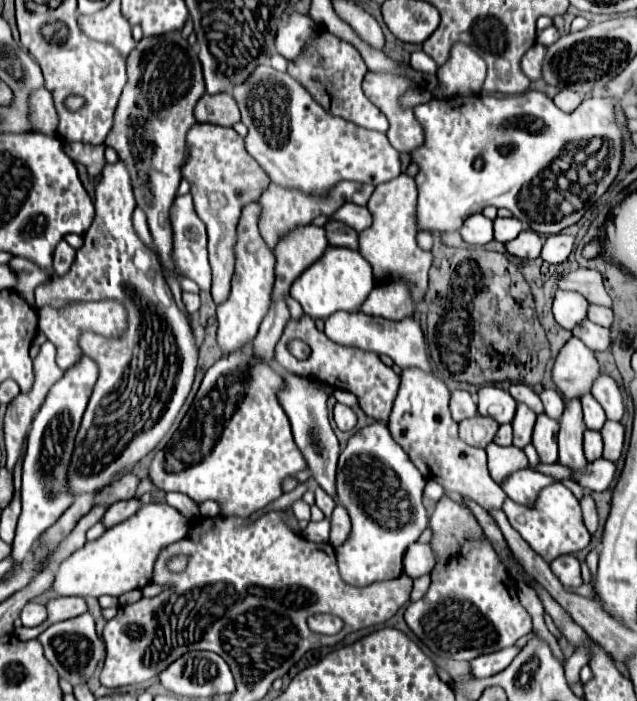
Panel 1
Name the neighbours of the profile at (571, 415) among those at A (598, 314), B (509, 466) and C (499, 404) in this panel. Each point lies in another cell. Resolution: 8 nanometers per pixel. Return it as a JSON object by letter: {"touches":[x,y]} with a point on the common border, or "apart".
{"A":"apart","B":"apart","C":"apart"}

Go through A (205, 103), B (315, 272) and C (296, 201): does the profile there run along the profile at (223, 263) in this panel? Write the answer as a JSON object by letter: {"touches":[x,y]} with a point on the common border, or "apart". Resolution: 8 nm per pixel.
{"A":{"touches":[215,124]},"B":"apart","C":{"touches":[263,191]}}

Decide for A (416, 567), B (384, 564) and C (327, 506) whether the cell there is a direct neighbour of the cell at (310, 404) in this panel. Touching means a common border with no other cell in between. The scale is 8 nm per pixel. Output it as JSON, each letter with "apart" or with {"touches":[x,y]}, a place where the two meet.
{"A":"apart","B":{"touches":[336,474]},"C":{"touches":[324,491]}}

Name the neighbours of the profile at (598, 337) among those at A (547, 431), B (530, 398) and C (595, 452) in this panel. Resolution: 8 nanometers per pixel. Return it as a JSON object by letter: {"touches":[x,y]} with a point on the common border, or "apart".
{"A":"apart","B":"apart","C":"apart"}

